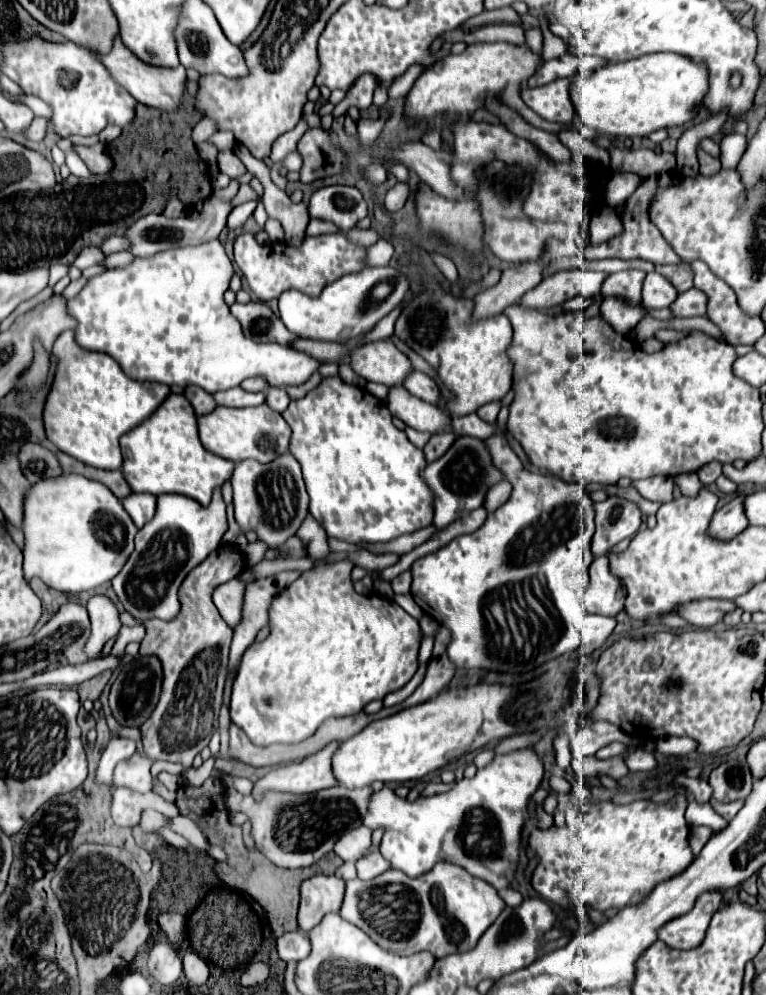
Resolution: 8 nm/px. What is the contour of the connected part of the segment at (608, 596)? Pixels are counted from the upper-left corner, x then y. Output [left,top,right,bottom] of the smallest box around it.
[584,555,626,617]

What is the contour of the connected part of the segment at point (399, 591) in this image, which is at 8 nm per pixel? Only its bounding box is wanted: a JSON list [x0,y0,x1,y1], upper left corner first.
[392,571,412,595]

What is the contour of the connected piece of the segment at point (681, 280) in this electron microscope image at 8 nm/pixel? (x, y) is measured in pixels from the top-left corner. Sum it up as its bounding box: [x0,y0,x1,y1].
[656,265,692,293]

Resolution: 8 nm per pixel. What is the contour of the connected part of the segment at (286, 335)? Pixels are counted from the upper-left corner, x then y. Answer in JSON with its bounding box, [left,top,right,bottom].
[230,303,296,345]

